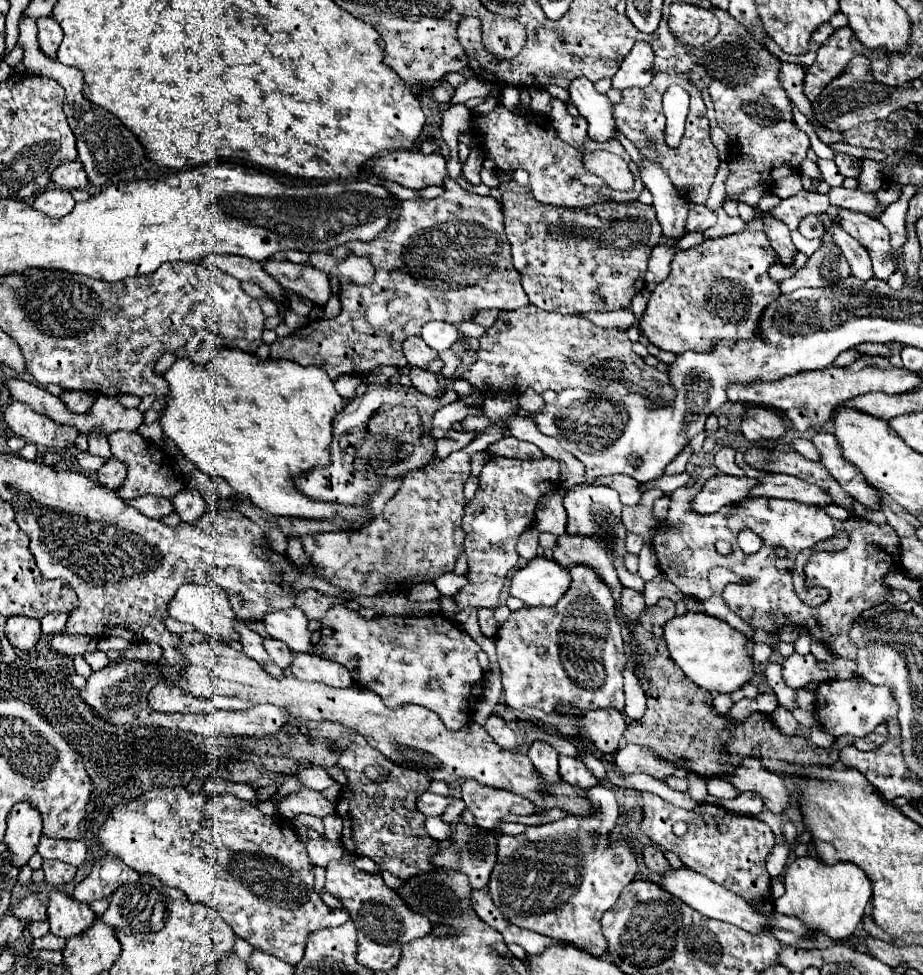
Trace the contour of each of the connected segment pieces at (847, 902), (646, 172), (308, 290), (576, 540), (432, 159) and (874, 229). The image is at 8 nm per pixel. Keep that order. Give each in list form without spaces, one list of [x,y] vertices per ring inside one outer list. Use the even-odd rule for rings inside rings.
[[[795,858],[783,878],[785,894],[773,902],[777,912],[789,916],[801,916],[805,924],[813,924],[813,928],[825,928],[829,936],[851,936],[859,922],[863,920],[865,906],[871,900],[871,882],[867,874],[851,864],[837,862],[833,866],[825,864],[817,858]]]
[[[641,154],[639,164],[641,182],[653,194],[655,202],[653,208],[657,210],[657,220],[663,226],[665,236],[681,238],[685,234],[685,220],[687,220],[687,202],[681,200],[679,192],[673,188],[667,172]]]
[[[265,260],[263,270],[269,272],[287,292],[309,298],[317,306],[325,306],[331,296],[329,278],[325,272],[313,268],[311,264],[293,264],[293,262],[277,262]]]
[[[563,534],[557,538],[557,546],[553,548],[553,560],[565,568],[571,568],[573,564],[593,564],[597,572],[601,572],[605,584],[613,588],[615,600],[621,596],[621,584],[617,578],[617,572],[607,556],[607,552],[587,536],[571,536]]]
[[[395,150],[375,162],[373,176],[397,182],[411,190],[421,190],[427,186],[441,186],[445,182],[447,168],[441,154]]]
[[[841,210],[841,228],[869,252],[875,278],[887,282],[889,276],[897,270],[893,248],[889,244],[889,230],[879,220],[869,220],[869,216],[861,216],[859,212],[849,210]]]

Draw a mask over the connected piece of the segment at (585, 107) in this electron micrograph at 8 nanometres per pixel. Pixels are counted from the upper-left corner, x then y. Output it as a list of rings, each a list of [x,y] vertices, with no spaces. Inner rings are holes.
[[[577,78],[573,80],[573,84],[569,86],[569,102],[573,104],[579,114],[587,120],[589,130],[587,136],[595,142],[605,142],[605,140],[613,140],[617,126],[613,120],[613,102],[595,90],[593,82],[585,80],[585,78]]]

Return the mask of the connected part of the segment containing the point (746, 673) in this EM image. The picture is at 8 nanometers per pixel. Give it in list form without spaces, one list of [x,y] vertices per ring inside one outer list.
[[[693,612],[675,616],[665,624],[665,642],[673,662],[703,690],[731,694],[755,676],[753,658],[747,652],[747,638],[715,616]]]

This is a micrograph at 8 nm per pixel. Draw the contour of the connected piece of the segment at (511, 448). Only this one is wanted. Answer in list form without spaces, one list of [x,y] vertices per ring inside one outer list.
[[[513,436],[497,440],[495,444],[489,446],[489,452],[495,454],[495,456],[509,456],[509,458],[529,458],[529,460],[545,458],[545,454],[535,444],[517,440]]]

